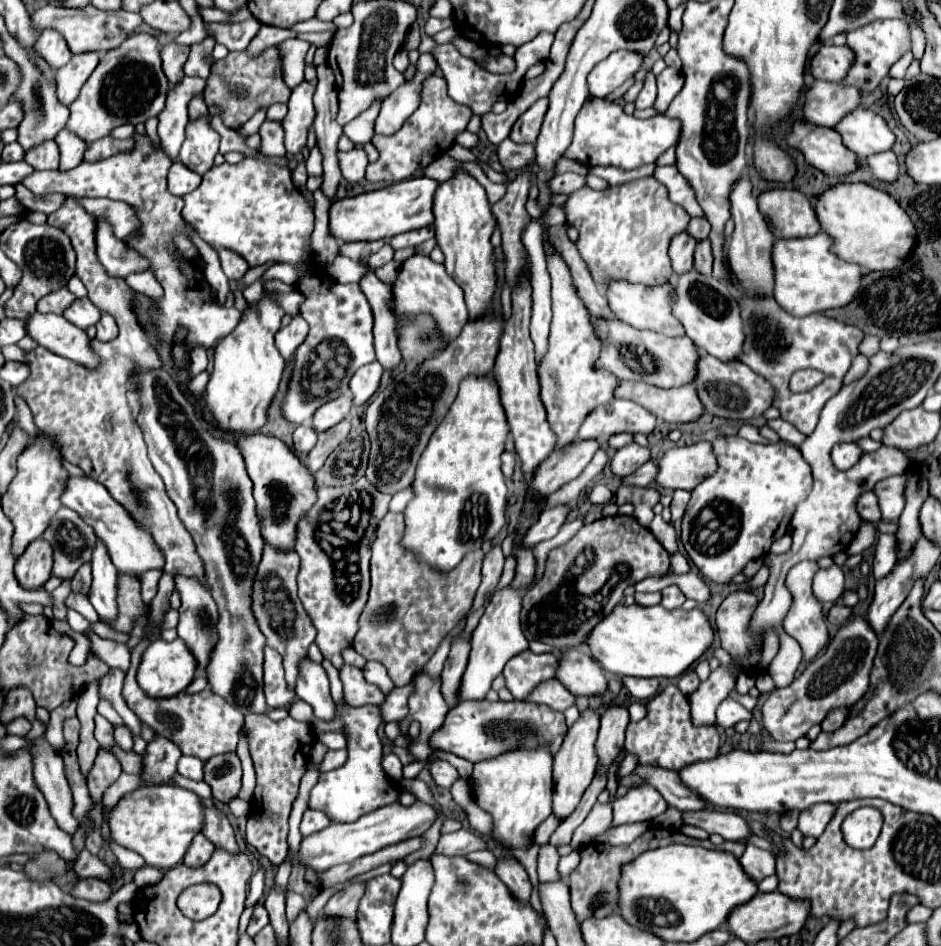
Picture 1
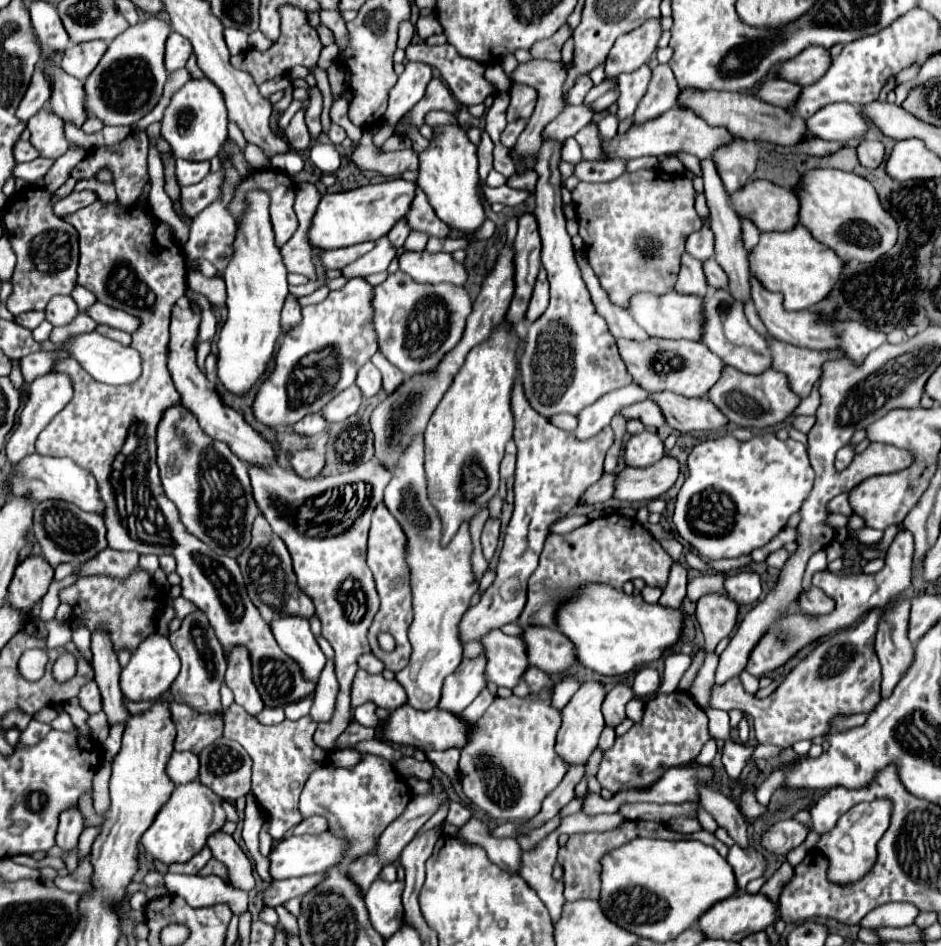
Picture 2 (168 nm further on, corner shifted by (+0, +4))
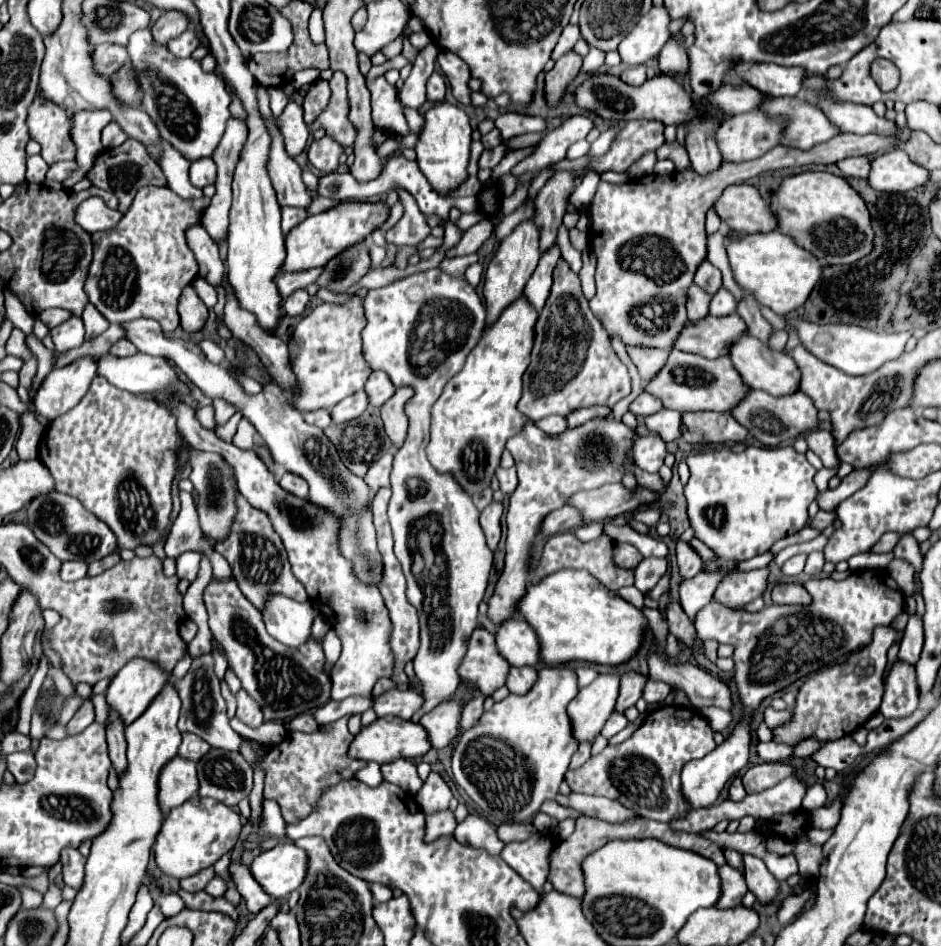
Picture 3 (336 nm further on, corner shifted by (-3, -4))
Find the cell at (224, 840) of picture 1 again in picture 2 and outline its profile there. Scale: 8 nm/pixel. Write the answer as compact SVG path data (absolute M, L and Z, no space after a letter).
M225 832L213 834L209 838L207 846L213 852L213 858L217 858L225 868L227 868L227 878L235 888L241 888L245 892L255 888L255 876L253 876L253 866L245 852L239 848L239 844Z

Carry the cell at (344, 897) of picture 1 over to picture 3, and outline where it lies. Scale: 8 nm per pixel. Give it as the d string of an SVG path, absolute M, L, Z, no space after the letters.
M430 772L424 786L416 794L416 800L418 800L418 804L420 804L420 808L426 816L436 814L440 810L446 810L450 798L452 798L452 790L442 780L442 776L436 774L436 772Z

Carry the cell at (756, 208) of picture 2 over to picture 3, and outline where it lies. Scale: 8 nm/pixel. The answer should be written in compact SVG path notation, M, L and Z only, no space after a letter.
M750 184L728 186L714 208L720 220L742 236L778 228L778 216L772 212L770 204L764 202L758 188Z

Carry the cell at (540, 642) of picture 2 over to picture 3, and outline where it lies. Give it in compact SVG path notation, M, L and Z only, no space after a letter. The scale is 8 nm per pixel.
M512 618L498 628L496 646L516 668L540 666L540 640L524 618Z

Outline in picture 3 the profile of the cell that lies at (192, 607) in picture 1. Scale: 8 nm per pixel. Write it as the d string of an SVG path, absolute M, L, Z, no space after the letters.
M212 652L202 654L200 658L192 660L192 666L184 678L174 680L174 688L178 690L178 696L182 700L182 714L178 728L180 732L192 732L200 738L204 738L212 748L222 750L240 750L240 734L236 734L230 726L230 720L226 716L226 702L220 694L220 678L214 672L214 656Z

